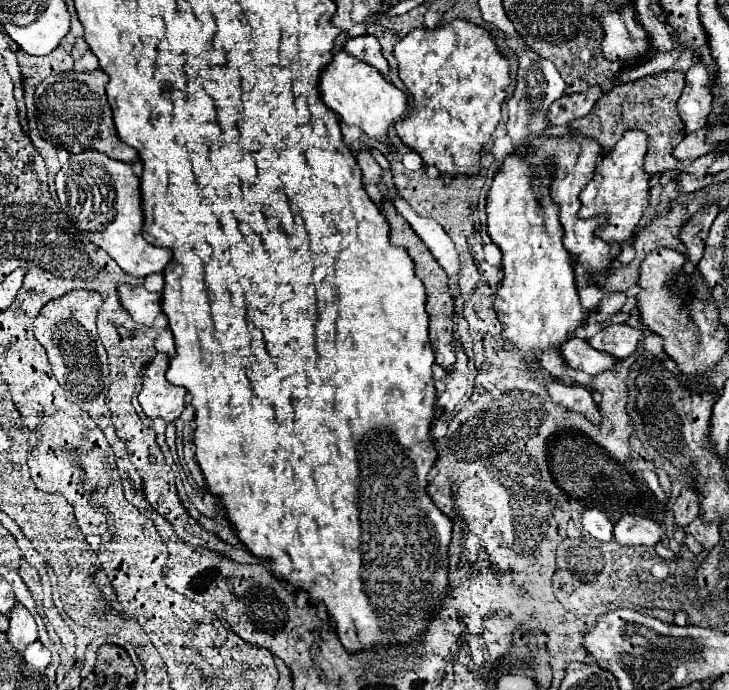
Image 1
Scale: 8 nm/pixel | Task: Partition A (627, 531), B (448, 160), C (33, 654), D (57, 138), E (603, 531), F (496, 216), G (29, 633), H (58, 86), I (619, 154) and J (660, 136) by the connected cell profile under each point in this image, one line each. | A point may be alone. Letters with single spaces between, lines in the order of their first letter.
A
B
C
D H
E
F
G
I
J

